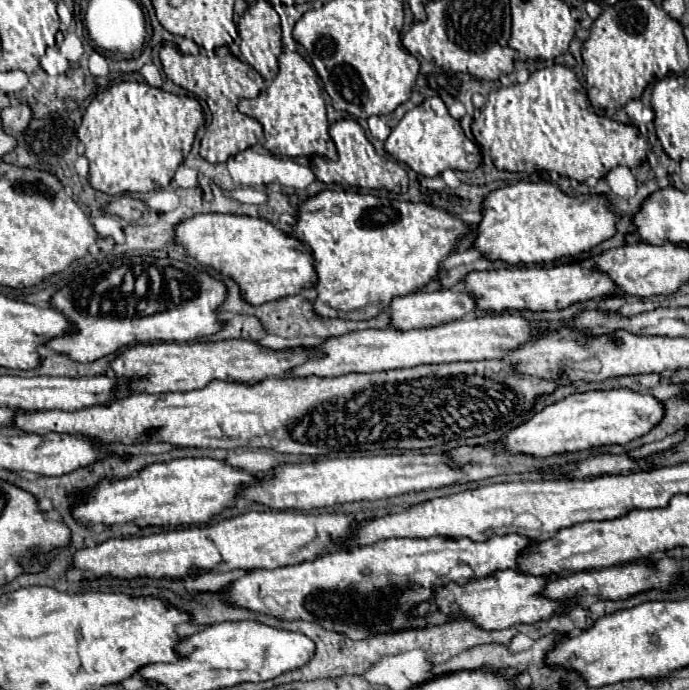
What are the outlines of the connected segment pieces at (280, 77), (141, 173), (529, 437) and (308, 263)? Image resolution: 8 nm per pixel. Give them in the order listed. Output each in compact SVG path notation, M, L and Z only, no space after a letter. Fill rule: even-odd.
M295 51L279 55L279 73L271 85L255 99L241 99L239 111L257 119L265 129L265 149L281 157L311 157L323 155L337 159L337 147L329 137L326 103L321 97L321 85L315 69Z
M123 81L111 85L89 103L83 115L83 123L77 129L77 137L85 145L85 157L89 159L89 181L93 189L103 191L107 195L121 195L145 193L167 187L177 167L185 161L185 155L191 151L195 133L203 123L205 117L197 99L181 99L179 95L167 93L163 89L139 81Z
M631 389L587 391L575 393L567 399L545 407L533 419L511 429L501 441L509 453L529 453L535 457L549 457L555 453L573 453L605 445L627 445L629 441L649 433L665 415L665 405L653 397Z
M231 213L195 215L177 225L175 237L177 245L181 245L193 259L233 277L251 305L297 295L303 289L315 287L317 275L309 247L301 239L277 229L267 219Z

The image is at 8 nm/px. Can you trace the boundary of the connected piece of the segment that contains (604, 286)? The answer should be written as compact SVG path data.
M553 265L553 267L503 267L491 271L473 271L465 277L467 293L477 299L477 307L483 311L555 311L573 303L607 297L615 291L613 279L595 269L581 265Z

